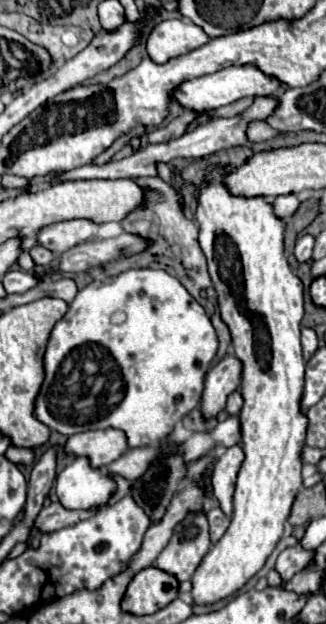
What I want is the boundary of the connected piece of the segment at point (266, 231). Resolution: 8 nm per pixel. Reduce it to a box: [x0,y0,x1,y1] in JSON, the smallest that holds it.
[192,182,308,606]

